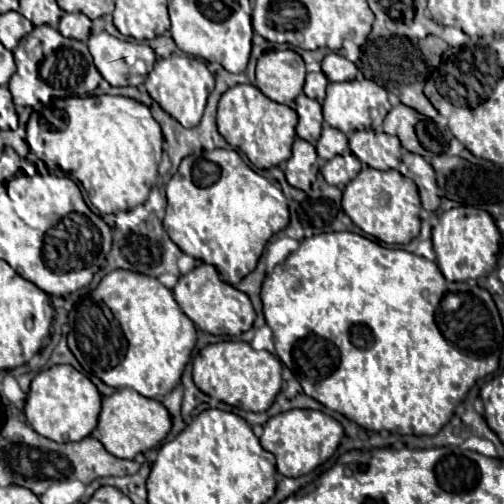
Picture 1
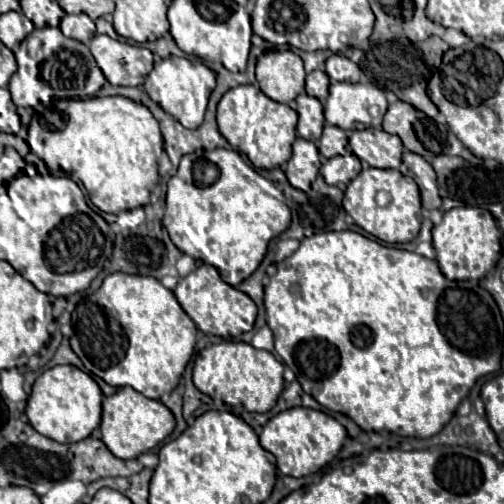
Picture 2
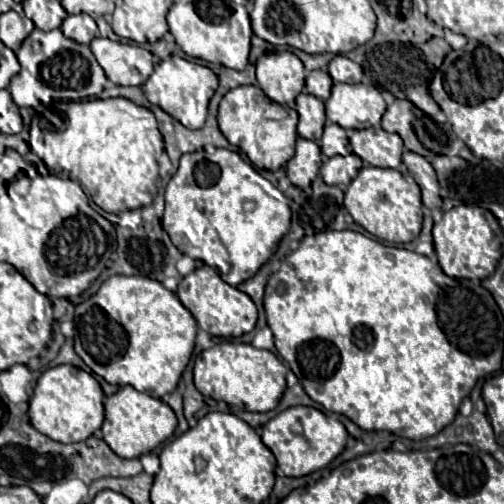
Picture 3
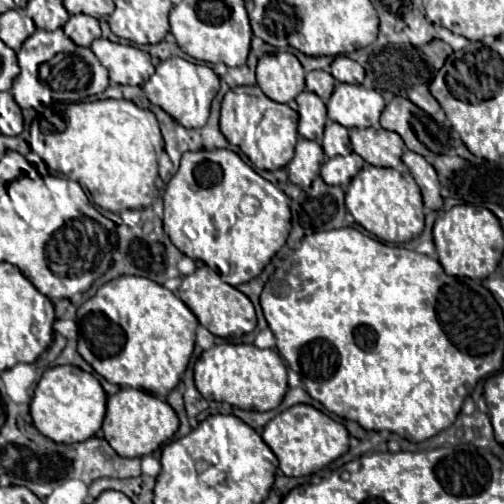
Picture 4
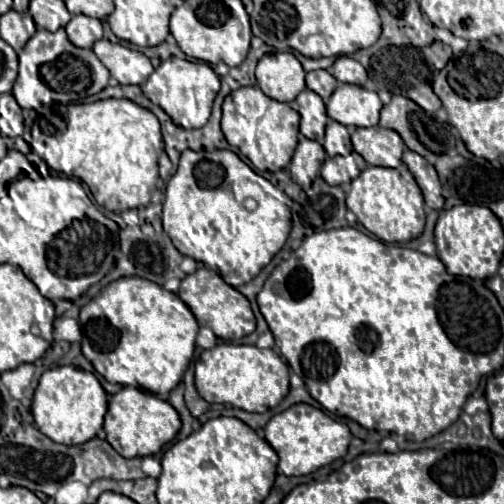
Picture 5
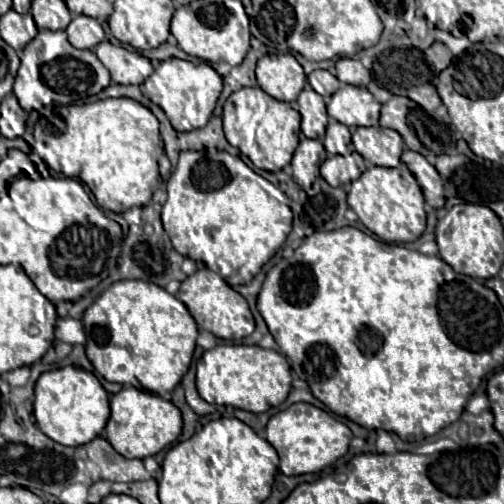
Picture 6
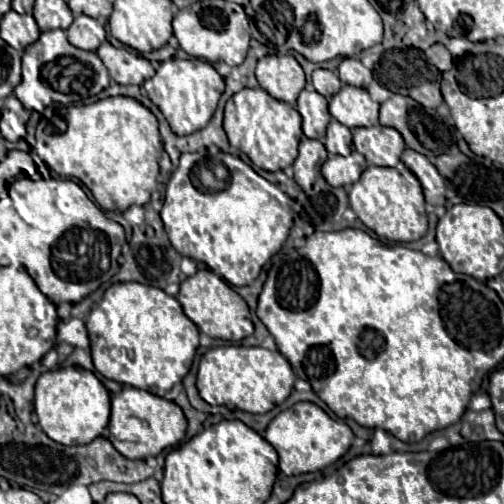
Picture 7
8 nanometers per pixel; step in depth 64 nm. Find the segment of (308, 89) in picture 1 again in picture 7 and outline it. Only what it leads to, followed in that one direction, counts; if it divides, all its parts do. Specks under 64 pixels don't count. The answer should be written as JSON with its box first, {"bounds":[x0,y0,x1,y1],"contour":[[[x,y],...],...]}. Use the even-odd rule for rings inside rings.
{"bounds":[312,70,342,98],"contour":[[[314,70],[314,72],[312,72],[312,86],[314,86],[314,90],[316,90],[318,94],[330,98],[330,96],[334,96],[334,94],[342,88],[342,82],[340,82],[340,78],[338,78],[334,72],[330,72],[330,70]]]}

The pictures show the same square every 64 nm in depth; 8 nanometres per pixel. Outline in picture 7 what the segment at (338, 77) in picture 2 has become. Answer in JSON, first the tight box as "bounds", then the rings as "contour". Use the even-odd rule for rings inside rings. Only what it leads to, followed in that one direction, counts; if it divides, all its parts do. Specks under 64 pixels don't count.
{"bounds":[338,58,372,88],"contour":[[[344,58],[338,66],[338,76],[344,84],[366,88],[372,82],[372,72],[358,58]]]}

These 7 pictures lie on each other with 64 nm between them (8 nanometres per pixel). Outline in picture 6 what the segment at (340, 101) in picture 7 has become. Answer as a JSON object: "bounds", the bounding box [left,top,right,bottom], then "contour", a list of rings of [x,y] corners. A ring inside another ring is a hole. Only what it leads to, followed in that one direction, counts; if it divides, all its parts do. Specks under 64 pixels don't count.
{"bounds":[328,84,380,126],"contour":[[[344,84],[328,100],[328,114],[344,126],[376,126],[380,102],[358,86]]]}

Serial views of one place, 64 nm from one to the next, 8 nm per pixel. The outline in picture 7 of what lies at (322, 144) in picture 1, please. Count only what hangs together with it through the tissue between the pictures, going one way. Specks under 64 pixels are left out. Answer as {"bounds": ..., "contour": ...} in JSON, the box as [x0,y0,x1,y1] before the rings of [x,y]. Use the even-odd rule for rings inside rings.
{"bounds":[324,118,352,156],"contour":[[[332,118],[330,124],[328,124],[324,146],[326,146],[326,150],[330,154],[350,156],[350,152],[352,152],[352,134],[350,134],[350,128],[346,128],[344,124],[340,124],[338,120]]]}

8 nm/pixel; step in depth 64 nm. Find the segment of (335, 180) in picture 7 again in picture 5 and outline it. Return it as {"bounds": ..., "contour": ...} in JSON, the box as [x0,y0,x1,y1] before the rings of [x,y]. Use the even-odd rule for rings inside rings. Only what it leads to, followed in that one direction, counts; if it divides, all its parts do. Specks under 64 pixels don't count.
{"bounds":[322,151,366,186],"contour":[[[352,151],[348,156],[338,155],[328,158],[322,164],[322,178],[330,186],[340,186],[340,184],[348,184],[357,178],[366,167],[365,160],[358,153]]]}

